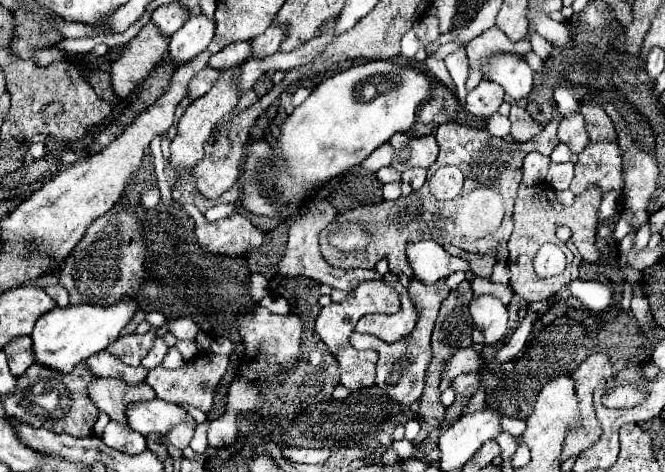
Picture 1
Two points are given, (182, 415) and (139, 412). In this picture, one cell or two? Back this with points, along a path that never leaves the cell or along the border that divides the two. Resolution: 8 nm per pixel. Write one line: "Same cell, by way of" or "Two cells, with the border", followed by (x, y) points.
Same cell, by way of (145, 413)

